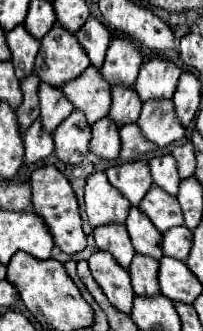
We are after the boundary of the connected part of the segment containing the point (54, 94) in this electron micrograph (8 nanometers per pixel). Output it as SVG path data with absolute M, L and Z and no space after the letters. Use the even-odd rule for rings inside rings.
M40 83L38 97L40 97L40 119L42 119L42 125L44 125L44 129L48 133L52 133L74 111L74 107L64 97L60 87L52 87L48 83Z

